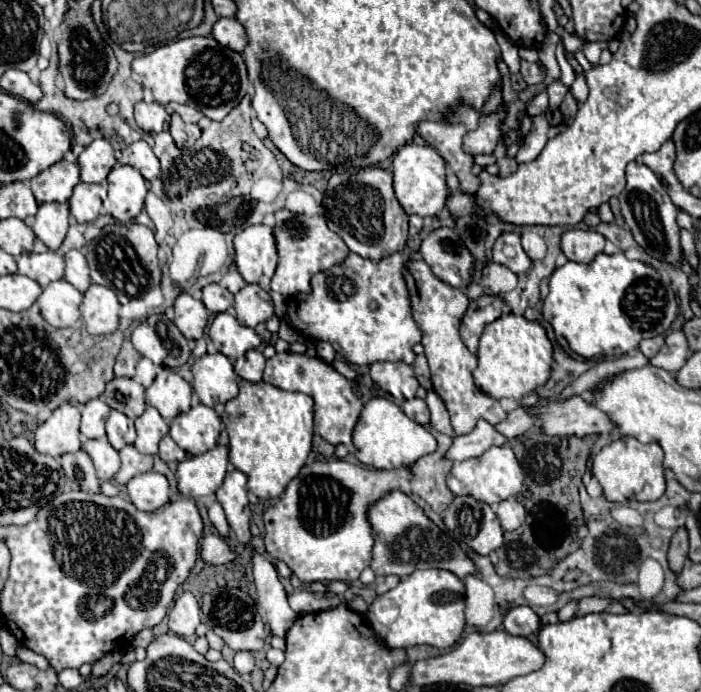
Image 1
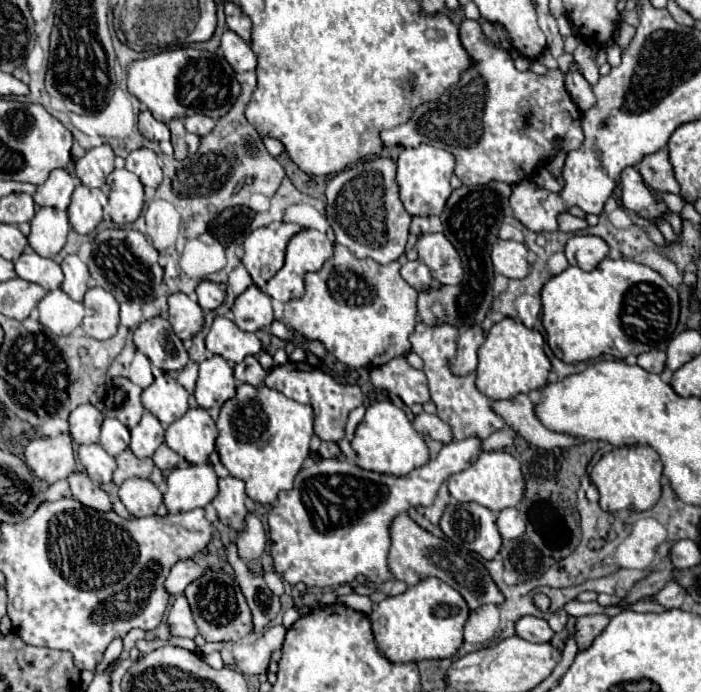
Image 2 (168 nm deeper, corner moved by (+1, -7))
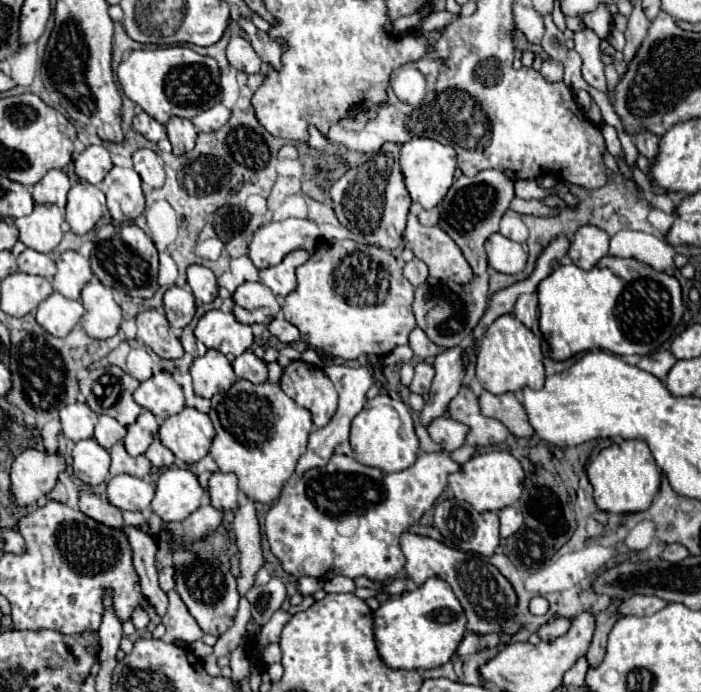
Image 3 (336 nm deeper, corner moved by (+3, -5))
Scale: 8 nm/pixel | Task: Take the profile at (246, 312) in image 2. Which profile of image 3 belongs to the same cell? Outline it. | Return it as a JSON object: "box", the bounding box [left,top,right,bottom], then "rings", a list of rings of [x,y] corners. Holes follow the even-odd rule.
{"box":[233,240,417,360],"rings":[[[325,240],[311,254],[309,262],[297,268],[297,282],[297,288],[283,298],[283,306],[279,306],[275,294],[261,282],[241,284],[233,294],[233,314],[236,320],[246,325],[269,324],[275,318],[275,314],[283,310],[285,320],[299,328],[301,338],[309,346],[319,348],[331,356],[339,356],[343,360],[357,360],[361,356],[385,358],[397,346],[407,344],[409,332],[417,326],[411,310],[413,286],[401,274],[401,266],[389,250],[359,244],[355,240]]]}

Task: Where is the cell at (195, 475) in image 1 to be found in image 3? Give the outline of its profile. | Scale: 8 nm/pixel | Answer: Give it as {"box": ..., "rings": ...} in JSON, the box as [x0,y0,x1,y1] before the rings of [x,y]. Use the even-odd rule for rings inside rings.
{"box":[151,468,205,522],"rings":[[[167,468],[157,482],[151,508],[165,522],[183,520],[199,508],[203,496],[205,490],[189,468]]]}

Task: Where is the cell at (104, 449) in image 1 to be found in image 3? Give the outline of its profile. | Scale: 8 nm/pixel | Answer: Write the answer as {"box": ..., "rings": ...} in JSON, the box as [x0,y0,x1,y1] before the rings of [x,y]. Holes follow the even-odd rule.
{"box":[71,438,111,486],"rings":[[[89,438],[89,440],[75,442],[71,456],[73,456],[75,476],[81,482],[85,482],[89,486],[97,486],[97,484],[109,480],[111,456],[105,448],[101,448],[97,444],[97,440]]]}

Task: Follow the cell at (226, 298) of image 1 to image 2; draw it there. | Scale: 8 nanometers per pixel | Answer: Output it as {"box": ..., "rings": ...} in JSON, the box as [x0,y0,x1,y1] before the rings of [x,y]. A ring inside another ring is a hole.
{"box":[197,280,225,312],"rings":[[[201,280],[199,282],[199,286],[197,286],[197,302],[199,302],[199,306],[207,312],[207,310],[215,310],[215,308],[219,308],[221,304],[223,304],[223,300],[225,300],[225,290],[219,286],[219,284],[215,284],[215,282],[211,282],[211,280]]]}

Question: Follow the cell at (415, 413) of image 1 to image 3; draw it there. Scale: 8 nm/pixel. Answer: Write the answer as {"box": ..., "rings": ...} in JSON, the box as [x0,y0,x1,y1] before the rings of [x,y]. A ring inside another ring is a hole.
{"box":[427,416,467,452],"rings":[[[439,416],[427,426],[427,432],[429,432],[431,440],[435,440],[443,450],[453,452],[463,446],[467,426],[457,420],[451,420],[449,416]]]}

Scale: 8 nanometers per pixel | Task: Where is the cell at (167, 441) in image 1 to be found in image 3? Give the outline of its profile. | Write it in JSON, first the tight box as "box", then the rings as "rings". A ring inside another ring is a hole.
{"box":[145,440,173,468],"rings":[[[155,440],[155,442],[147,448],[145,456],[147,456],[147,458],[151,460],[151,464],[157,466],[157,468],[169,468],[169,466],[173,464],[173,452],[171,452],[169,448],[165,448],[159,440]]]}

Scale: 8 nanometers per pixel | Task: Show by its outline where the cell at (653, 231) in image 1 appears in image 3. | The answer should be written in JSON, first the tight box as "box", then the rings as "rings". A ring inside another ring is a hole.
{"box":[599,124,623,160],"rings":[[[601,124],[599,128],[601,128],[601,134],[603,134],[603,138],[605,138],[607,152],[609,152],[615,160],[619,160],[619,156],[623,154],[623,148],[621,148],[621,142],[619,142],[619,136],[617,136],[617,130],[615,130],[613,126],[609,126],[609,124]]]}

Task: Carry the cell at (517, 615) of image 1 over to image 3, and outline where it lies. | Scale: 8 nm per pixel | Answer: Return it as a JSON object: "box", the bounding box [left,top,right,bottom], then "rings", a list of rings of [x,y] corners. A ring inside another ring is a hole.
{"box":[535,618,571,640],"rings":[[[555,618],[547,624],[543,624],[535,634],[539,636],[539,640],[555,640],[559,636],[563,636],[571,626],[571,620],[569,618]]]}

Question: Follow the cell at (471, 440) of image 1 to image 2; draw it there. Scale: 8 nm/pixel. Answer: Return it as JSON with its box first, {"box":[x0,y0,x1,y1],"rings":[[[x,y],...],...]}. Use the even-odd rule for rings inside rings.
{"box":[269,438,479,588],"rings":[[[479,438],[453,440],[441,448],[437,458],[429,460],[425,466],[415,468],[409,476],[391,476],[363,470],[347,460],[317,460],[299,470],[293,482],[293,490],[283,490],[277,504],[269,512],[269,542],[271,556],[275,562],[275,572],[289,584],[307,584],[309,588],[335,588],[341,584],[351,584],[355,576],[365,576],[373,584],[391,580],[391,570],[387,566],[387,554],[391,546],[389,528],[395,516],[417,506],[431,506],[439,486],[451,476],[469,468],[479,456]]]}

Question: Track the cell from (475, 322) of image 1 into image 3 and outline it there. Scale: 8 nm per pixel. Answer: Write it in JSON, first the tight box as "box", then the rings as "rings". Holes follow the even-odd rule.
{"box":[421,346,465,426],"rings":[[[453,346],[441,352],[435,362],[435,378],[429,392],[429,400],[421,412],[421,424],[427,426],[433,418],[445,414],[445,408],[453,396],[457,396],[461,388],[461,380],[465,376],[465,348]]]}

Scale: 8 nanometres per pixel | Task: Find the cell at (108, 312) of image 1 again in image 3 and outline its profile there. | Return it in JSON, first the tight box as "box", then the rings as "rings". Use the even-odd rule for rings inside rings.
{"box":[81,280,123,340],"rings":[[[93,280],[81,290],[81,302],[85,306],[85,316],[81,318],[81,326],[87,336],[105,340],[117,334],[119,324],[123,320],[123,312],[119,304],[113,300],[113,290]]]}

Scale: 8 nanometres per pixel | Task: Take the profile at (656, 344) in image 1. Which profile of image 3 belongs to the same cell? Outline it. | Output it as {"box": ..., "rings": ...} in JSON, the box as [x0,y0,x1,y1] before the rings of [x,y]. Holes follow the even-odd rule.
{"box":[637,350,677,382],"rings":[[[665,350],[665,352],[655,352],[655,354],[649,354],[649,356],[643,356],[637,366],[645,372],[651,372],[661,382],[665,382],[667,374],[669,374],[669,370],[673,368],[675,362],[677,362],[677,358],[673,358],[673,354]]]}

